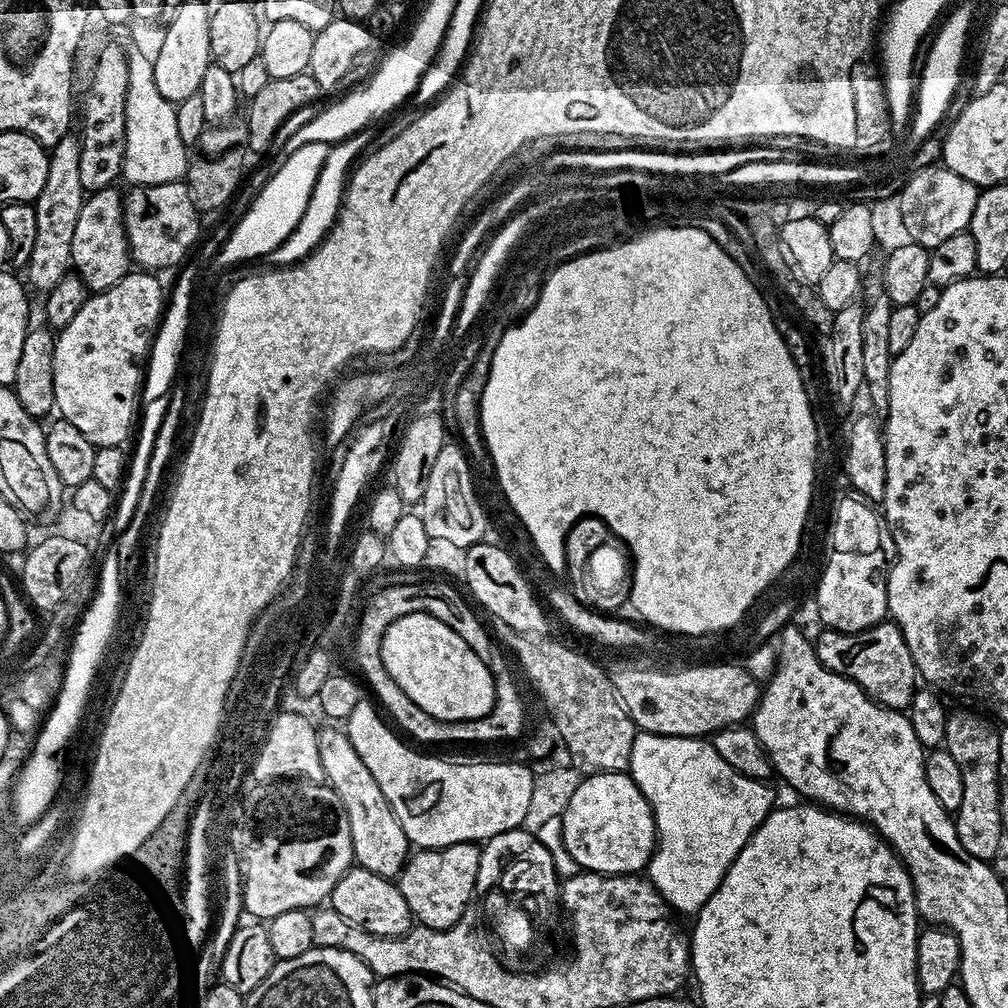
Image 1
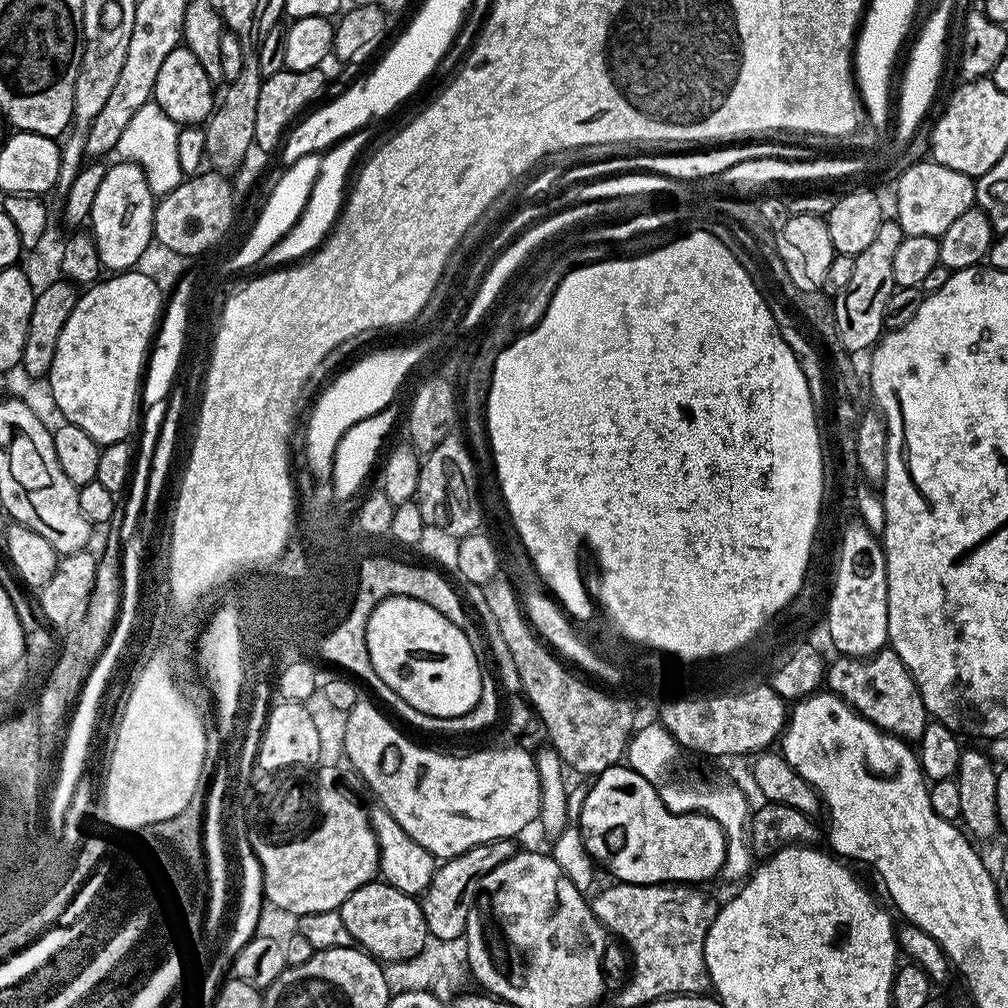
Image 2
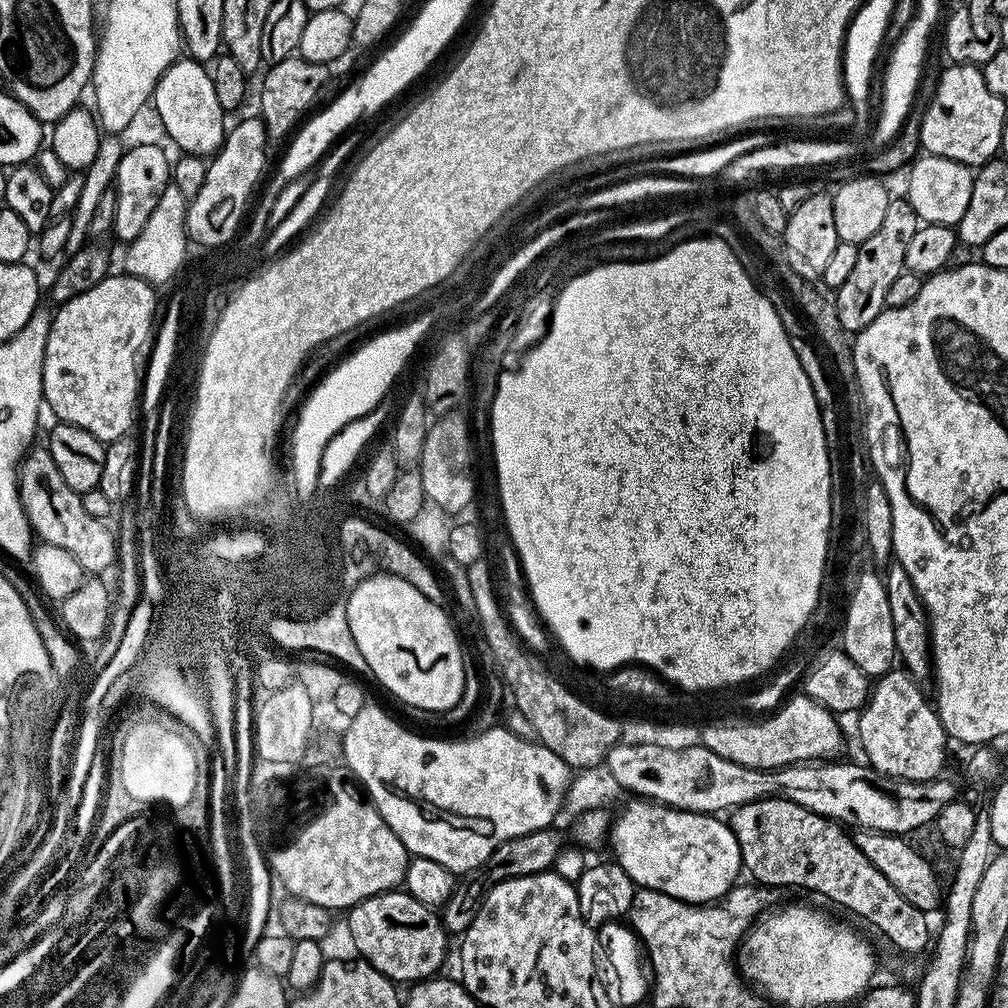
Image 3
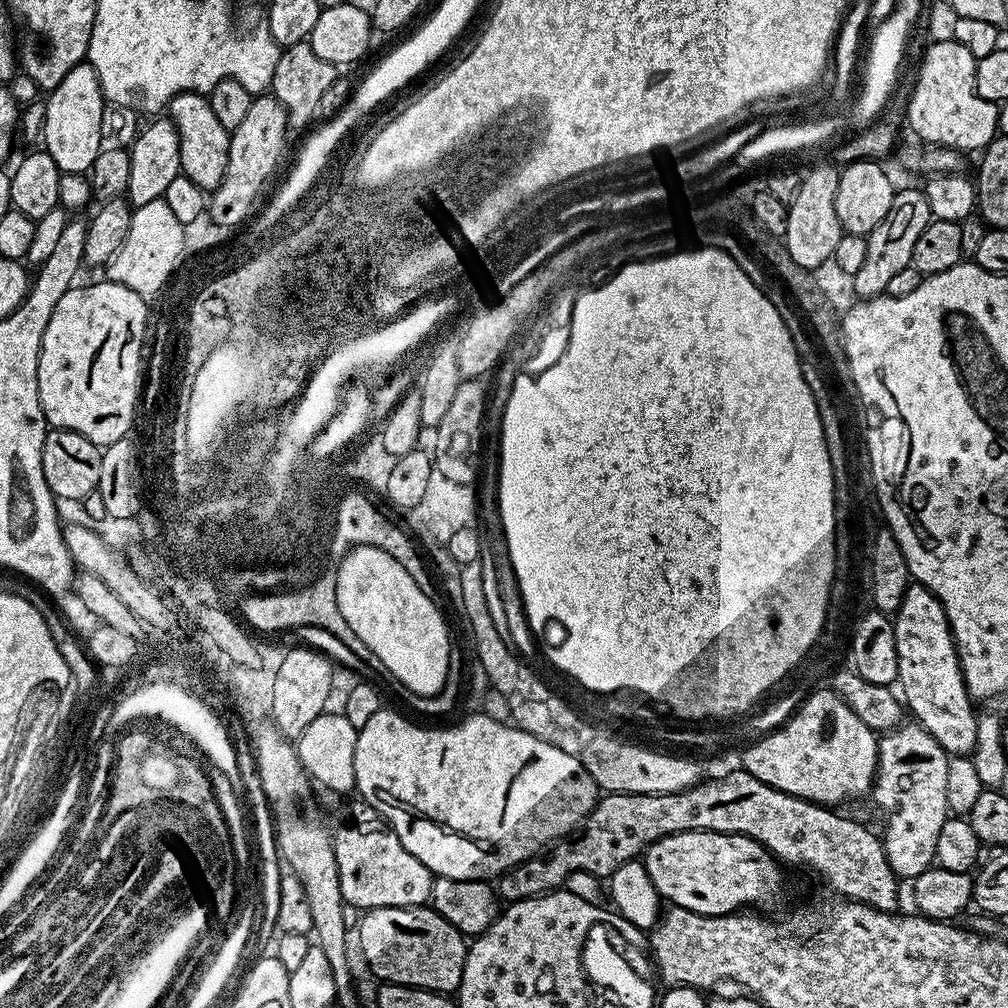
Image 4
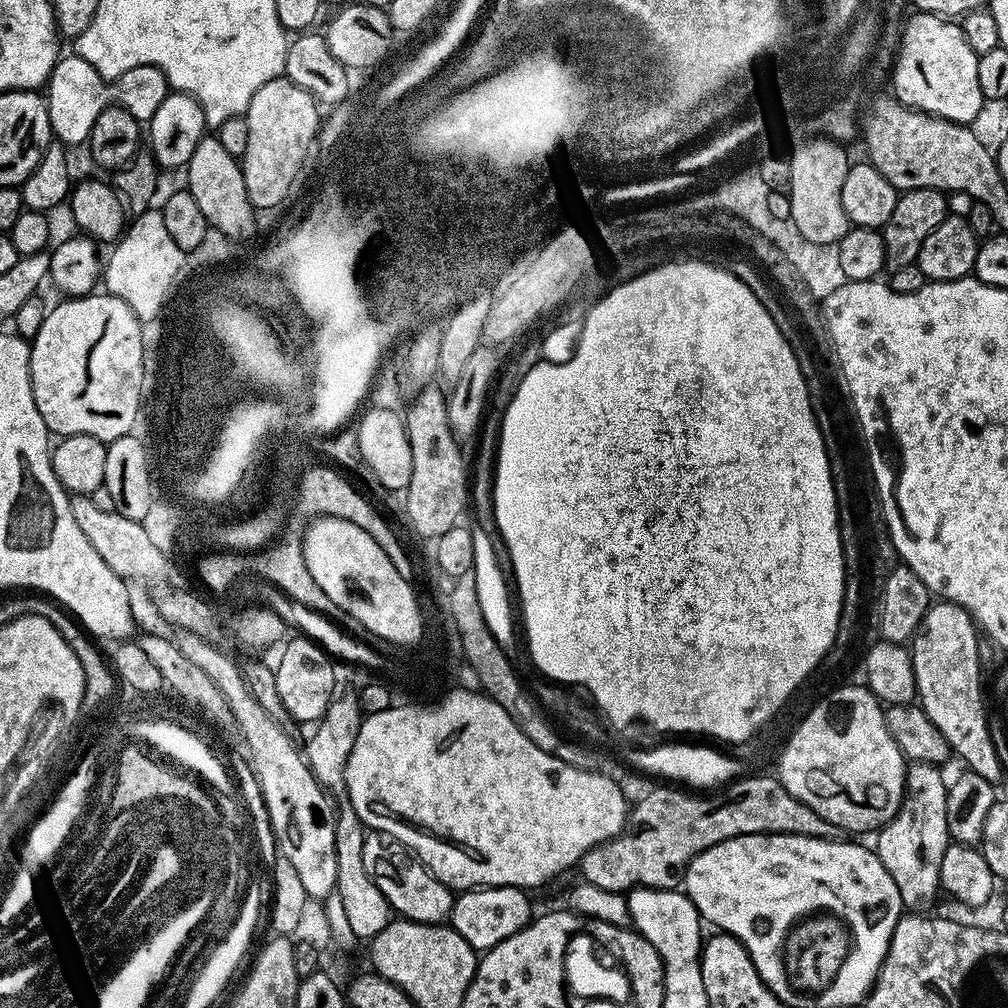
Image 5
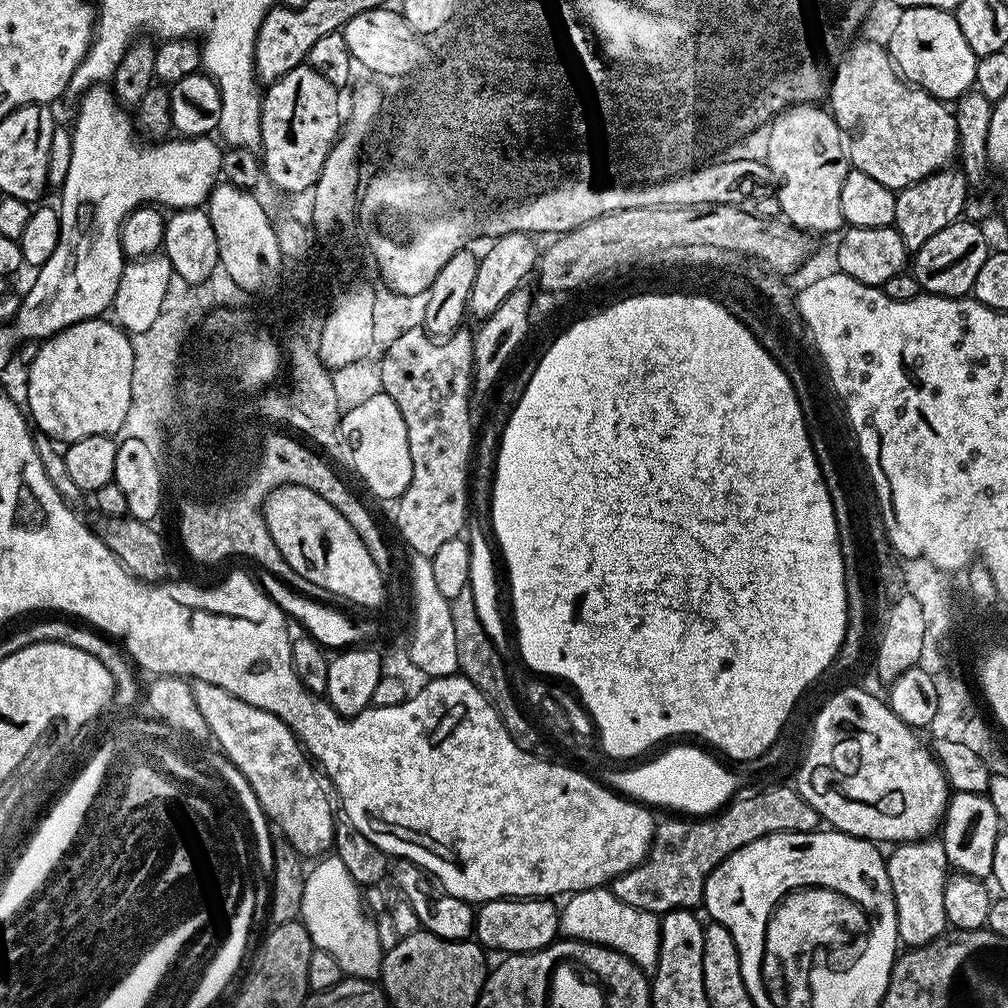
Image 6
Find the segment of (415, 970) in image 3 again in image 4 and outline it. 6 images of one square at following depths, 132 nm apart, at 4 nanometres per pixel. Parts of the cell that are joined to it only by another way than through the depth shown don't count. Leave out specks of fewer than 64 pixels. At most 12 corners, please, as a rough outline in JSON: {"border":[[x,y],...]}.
{"border":[[431,906],[361,916],[377,981],[459,989],[466,937]]}

